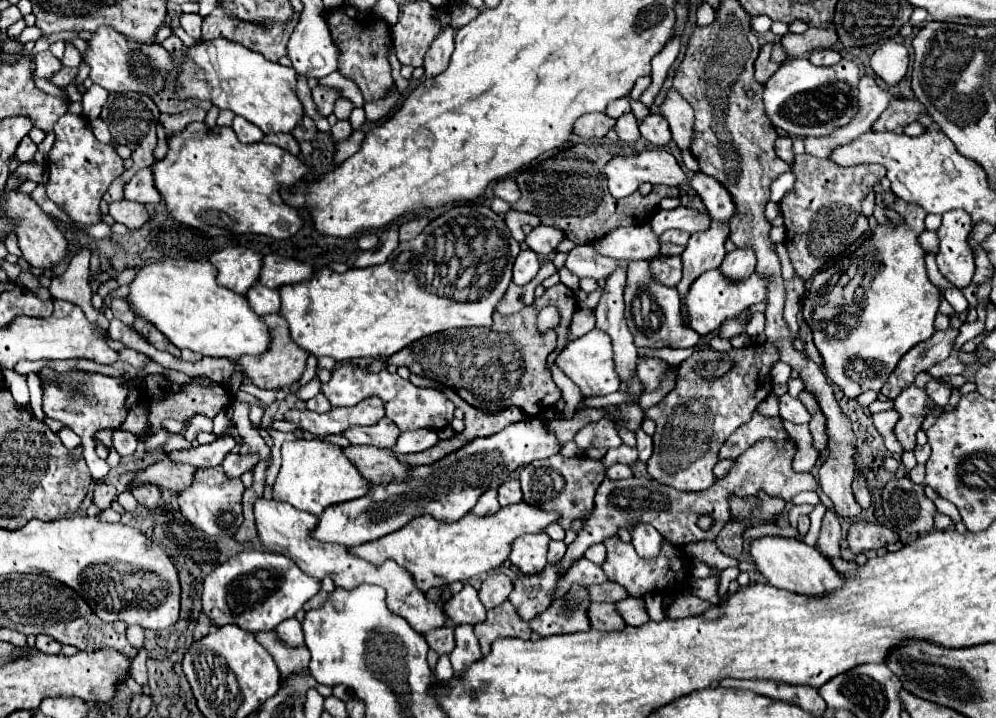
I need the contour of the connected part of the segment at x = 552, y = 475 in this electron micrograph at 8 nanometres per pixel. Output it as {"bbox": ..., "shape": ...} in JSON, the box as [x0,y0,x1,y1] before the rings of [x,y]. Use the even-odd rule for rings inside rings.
{"bbox":[522,455,606,529],"shape":[[[560,455],[538,459],[522,469],[522,501],[538,507],[542,511],[558,513],[558,525],[562,529],[570,529],[574,521],[586,517],[594,507],[594,495],[602,479],[606,477],[606,471],[600,461],[590,457],[574,457],[564,459]]]}

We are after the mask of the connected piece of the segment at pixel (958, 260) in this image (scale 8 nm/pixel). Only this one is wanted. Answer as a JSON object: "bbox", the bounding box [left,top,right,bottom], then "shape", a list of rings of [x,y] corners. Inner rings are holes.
{"bbox":[935,209,974,289],"shape":[[[952,209],[942,215],[938,229],[940,249],[935,256],[940,273],[958,289],[970,285],[974,277],[974,253],[968,247],[968,233],[972,231],[972,217],[962,209]]]}

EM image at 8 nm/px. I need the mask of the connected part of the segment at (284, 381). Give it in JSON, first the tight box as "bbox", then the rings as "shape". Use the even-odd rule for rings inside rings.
{"bbox":[238,315,308,389],"shape":[[[262,315],[262,321],[266,323],[268,331],[270,331],[270,347],[268,351],[264,351],[262,355],[242,355],[238,359],[242,371],[246,373],[246,377],[252,381],[252,385],[256,385],[258,389],[282,389],[286,385],[294,385],[304,369],[306,369],[306,359],[308,353],[304,349],[300,349],[288,333],[288,323],[280,317],[280,315]]]}

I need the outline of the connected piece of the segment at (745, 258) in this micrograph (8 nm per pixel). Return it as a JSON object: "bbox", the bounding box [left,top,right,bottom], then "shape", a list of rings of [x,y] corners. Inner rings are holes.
{"bbox":[718,249,756,281],"shape":[[[736,249],[726,255],[722,265],[718,267],[726,279],[742,281],[748,279],[754,273],[756,267],[756,255],[750,249]]]}

